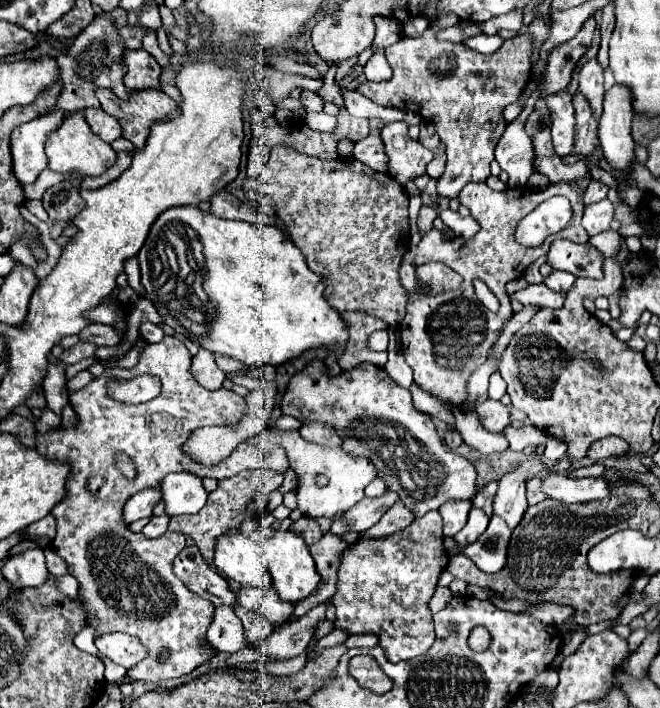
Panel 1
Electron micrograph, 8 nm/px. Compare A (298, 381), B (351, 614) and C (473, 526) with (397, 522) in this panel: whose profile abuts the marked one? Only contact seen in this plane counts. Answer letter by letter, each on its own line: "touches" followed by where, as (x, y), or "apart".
A: touches (408, 507)
B: touches (389, 533)
C: apart

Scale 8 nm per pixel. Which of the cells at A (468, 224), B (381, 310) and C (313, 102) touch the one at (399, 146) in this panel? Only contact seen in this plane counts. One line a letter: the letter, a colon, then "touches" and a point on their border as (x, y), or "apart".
A: apart
B: touches (394, 178)
C: apart

